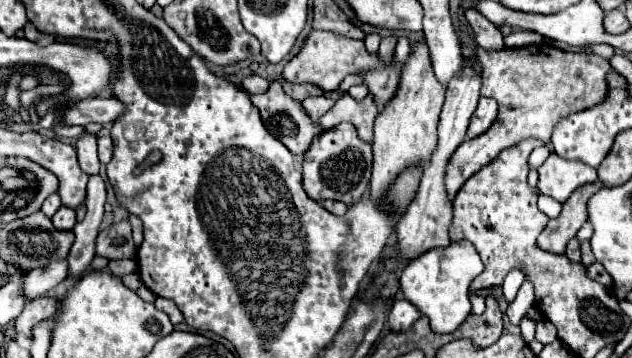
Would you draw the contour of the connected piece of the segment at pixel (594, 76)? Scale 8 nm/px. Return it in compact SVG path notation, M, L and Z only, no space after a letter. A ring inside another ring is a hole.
M546 43L500 51L486 51L478 47L476 63L480 65L482 75L480 95L494 97L498 101L498 117L488 133L482 133L476 141L472 141L472 147L470 141L466 141L458 147L458 153L452 155L446 173L446 189L450 197L458 193L470 175L480 171L480 159L488 165L498 151L526 139L538 139L544 145L550 145L552 129L558 121L598 105L608 95L606 75L610 63L594 53L568 53Z

